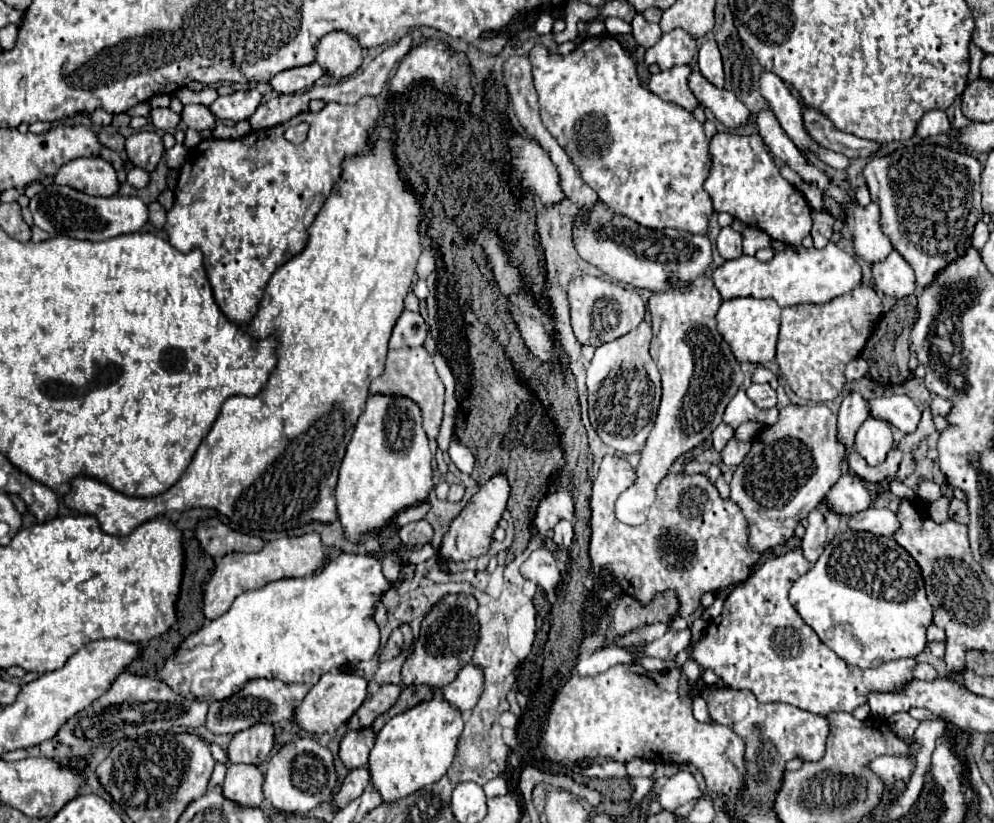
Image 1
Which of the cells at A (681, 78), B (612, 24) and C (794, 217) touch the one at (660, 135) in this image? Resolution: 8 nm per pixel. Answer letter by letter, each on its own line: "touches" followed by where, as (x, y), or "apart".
A: touches (669, 101)
B: touches (612, 35)
C: touches (708, 176)

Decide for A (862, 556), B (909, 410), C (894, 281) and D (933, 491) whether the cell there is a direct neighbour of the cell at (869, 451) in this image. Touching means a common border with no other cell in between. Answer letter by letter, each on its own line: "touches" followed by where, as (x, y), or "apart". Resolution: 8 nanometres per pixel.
A: apart
B: touches (881, 418)
C: apart
D: apart

